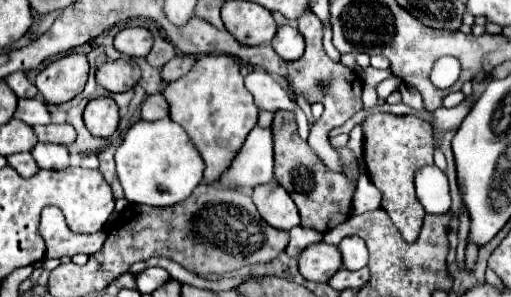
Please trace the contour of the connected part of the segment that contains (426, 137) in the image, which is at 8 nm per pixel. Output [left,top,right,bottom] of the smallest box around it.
[364,112,434,244]

